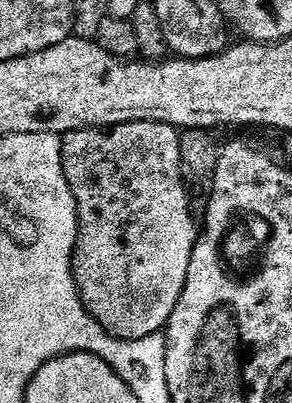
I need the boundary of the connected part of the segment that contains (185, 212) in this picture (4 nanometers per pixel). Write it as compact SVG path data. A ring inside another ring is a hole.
M133 121L111 125L108 129L77 129L62 137L62 166L64 179L68 179L68 187L78 208L78 238L72 255L72 271L78 294L88 315L92 315L92 319L96 319L96 323L100 323L100 327L104 327L104 331L108 331L108 335L112 335L117 341L135 341L150 337L153 333L162 333L170 321L172 311L176 311L176 303L180 303L184 279L188 279L188 263L192 263L192 251L200 232L199 226L194 226L194 217L190 214L192 198L186 191L180 171L179 130L173 125L155 121Z

